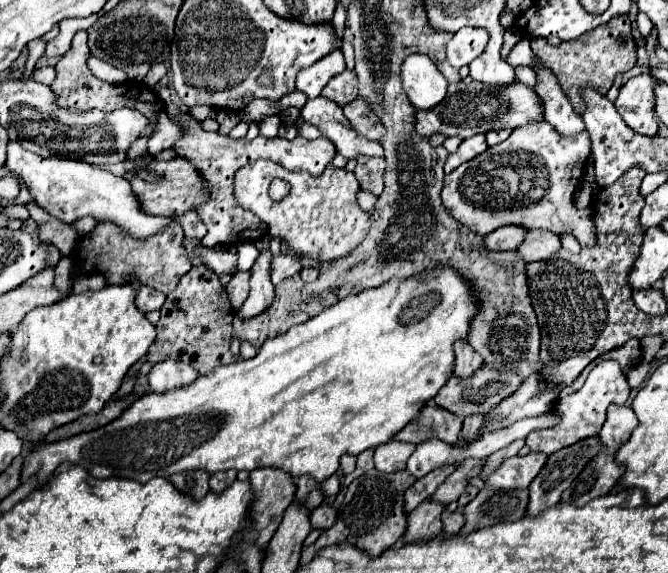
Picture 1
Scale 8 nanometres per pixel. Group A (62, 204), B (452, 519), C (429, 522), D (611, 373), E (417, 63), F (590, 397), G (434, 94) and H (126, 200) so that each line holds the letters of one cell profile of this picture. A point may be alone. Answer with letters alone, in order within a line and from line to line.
A H
B
C
D F
E G

